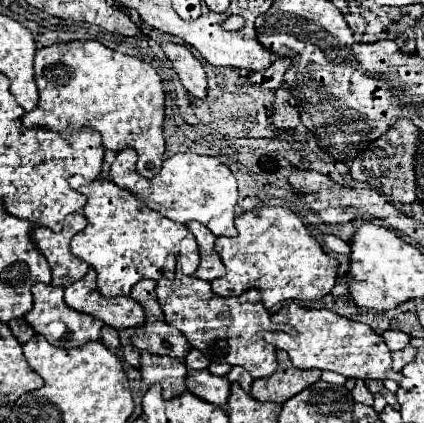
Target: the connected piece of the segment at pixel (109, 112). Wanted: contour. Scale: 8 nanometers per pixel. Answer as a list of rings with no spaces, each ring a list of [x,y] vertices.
[[[79,40],[67,44],[53,44],[47,48],[37,50],[35,54],[35,82],[39,88],[39,104],[33,112],[27,112],[23,118],[25,128],[45,128],[55,132],[79,130],[85,126],[95,128],[103,136],[105,148],[113,152],[121,152],[125,148],[133,148],[139,156],[137,172],[145,178],[153,178],[159,174],[161,164],[165,160],[165,140],[163,140],[163,126],[165,126],[165,88],[161,76],[155,68],[135,56],[121,54],[111,50],[95,40]]]

